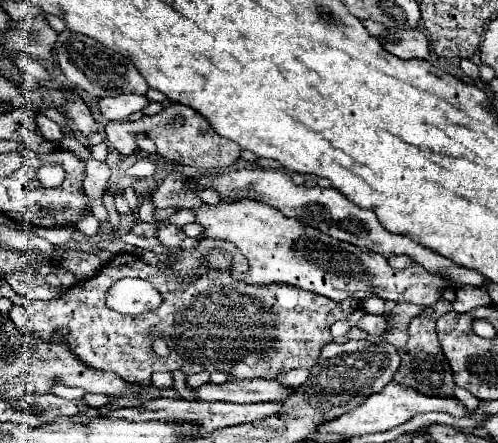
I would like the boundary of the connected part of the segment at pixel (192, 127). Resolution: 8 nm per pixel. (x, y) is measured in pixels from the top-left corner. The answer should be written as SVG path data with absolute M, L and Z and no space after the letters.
M178 102L168 104L166 108L162 108L162 112L154 114L154 116L142 116L142 118L138 118L134 122L130 122L130 120L108 122L104 132L106 132L108 140L110 140L110 144L120 154L126 154L126 156L142 152L140 146L136 144L136 134L146 134L154 142L156 156L162 162L192 166L192 168L196 168L200 172L214 172L214 170L230 168L240 160L240 152L242 152L242 148L236 146L234 140L218 136L204 116L200 116L190 106L184 106L184 104L178 104Z

